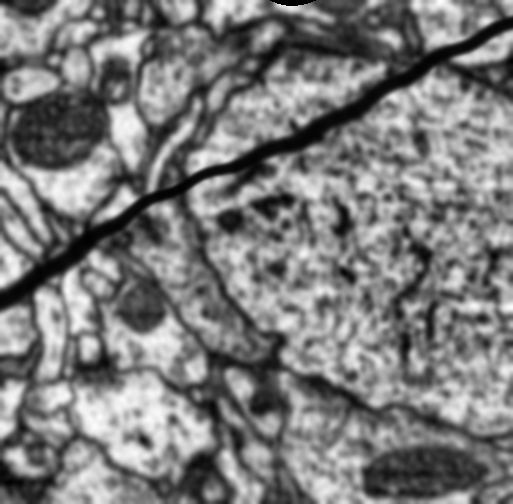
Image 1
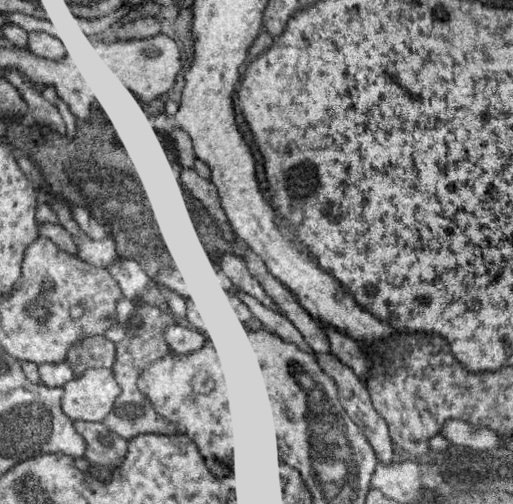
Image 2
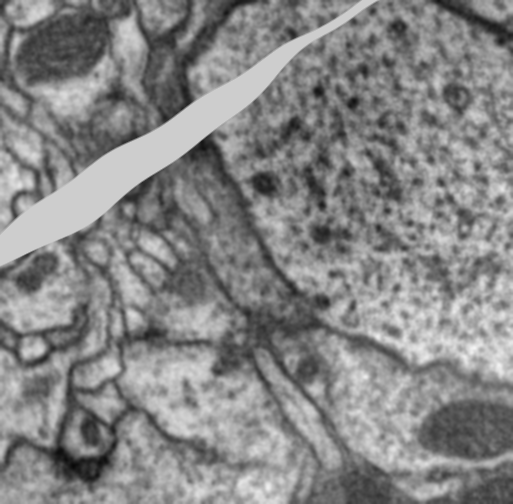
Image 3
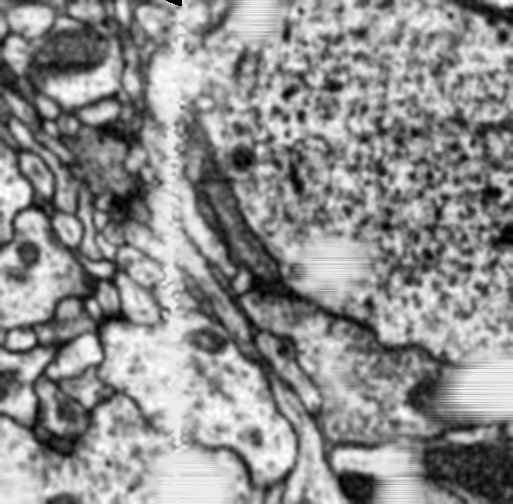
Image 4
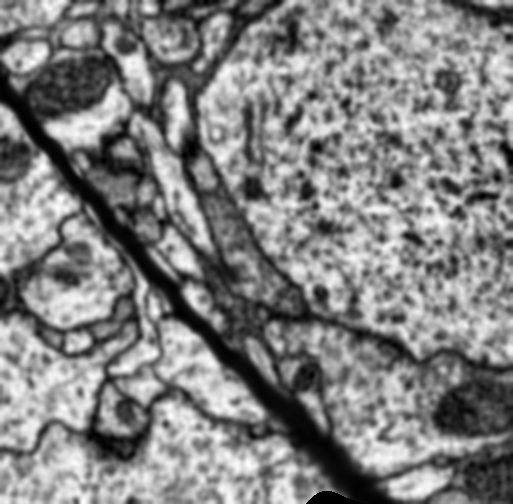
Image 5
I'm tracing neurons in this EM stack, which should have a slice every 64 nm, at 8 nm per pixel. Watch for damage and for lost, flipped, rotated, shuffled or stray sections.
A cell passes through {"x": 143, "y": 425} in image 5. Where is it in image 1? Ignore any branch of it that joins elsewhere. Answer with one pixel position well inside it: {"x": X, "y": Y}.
{"x": 27, "y": 456}

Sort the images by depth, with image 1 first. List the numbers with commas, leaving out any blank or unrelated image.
1, 3, 5, 4, 2

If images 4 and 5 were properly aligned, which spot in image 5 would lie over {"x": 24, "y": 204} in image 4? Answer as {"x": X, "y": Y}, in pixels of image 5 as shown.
{"x": 69, "y": 208}

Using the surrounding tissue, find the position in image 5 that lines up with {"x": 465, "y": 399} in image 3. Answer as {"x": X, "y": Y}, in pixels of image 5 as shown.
{"x": 474, "y": 380}

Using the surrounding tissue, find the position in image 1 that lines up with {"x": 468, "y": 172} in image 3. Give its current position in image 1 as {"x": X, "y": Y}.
{"x": 426, "y": 211}

